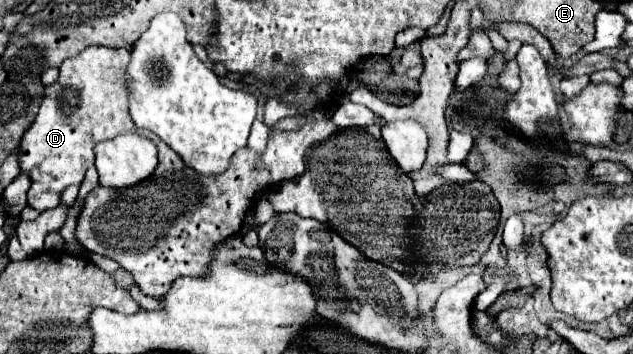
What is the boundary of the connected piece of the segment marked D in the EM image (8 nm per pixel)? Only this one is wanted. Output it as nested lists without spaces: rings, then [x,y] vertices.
[[[87,47],[77,57],[65,59],[59,67],[59,79],[45,87],[45,95],[33,125],[21,139],[21,171],[31,175],[31,189],[27,193],[27,203],[37,211],[47,211],[59,205],[59,193],[69,185],[81,185],[85,171],[95,163],[93,145],[115,133],[133,131],[135,125],[129,117],[129,91],[127,91],[127,65],[131,59],[129,49],[107,49],[107,47]]]

